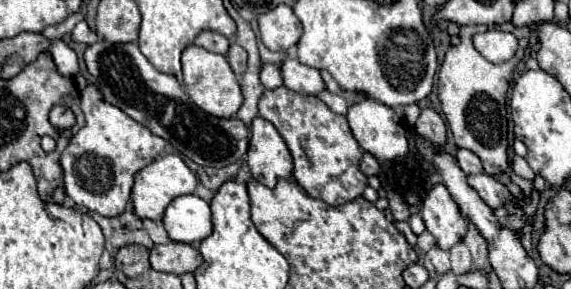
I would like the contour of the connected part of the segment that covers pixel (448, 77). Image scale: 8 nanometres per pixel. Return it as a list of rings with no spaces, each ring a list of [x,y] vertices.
[[[513,22],[501,24],[501,30],[511,32],[519,40],[517,54],[503,64],[487,62],[473,48],[471,36],[475,32],[485,32],[485,30],[489,30],[489,26],[485,26],[485,24],[461,26],[461,32],[459,32],[461,44],[451,46],[447,50],[441,70],[439,70],[439,102],[441,102],[441,110],[447,118],[447,122],[451,126],[455,144],[459,148],[467,148],[473,154],[477,154],[481,158],[487,174],[499,176],[507,168],[507,146],[509,146],[509,142],[507,142],[507,108],[505,108],[507,90],[509,90],[509,82],[511,82],[515,64],[523,58],[523,52],[529,44],[531,30],[527,26],[517,28]]]

